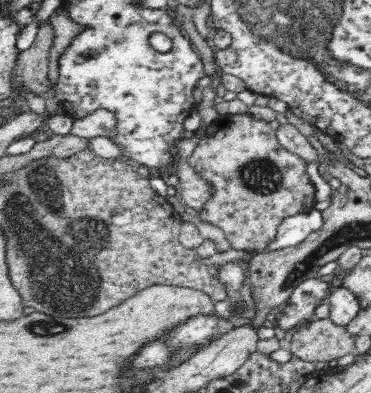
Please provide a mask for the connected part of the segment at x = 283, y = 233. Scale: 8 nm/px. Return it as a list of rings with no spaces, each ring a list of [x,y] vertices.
[[[316,208],[307,213],[292,215],[282,220],[278,227],[276,238],[262,252],[274,252],[284,247],[300,244],[300,242],[306,240],[309,231],[320,228],[322,222],[324,222],[322,213]]]

